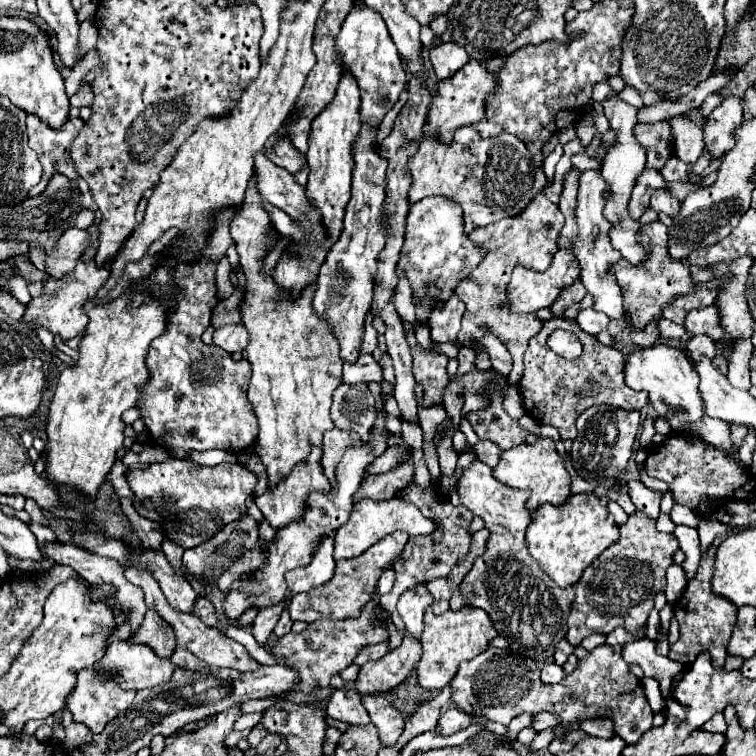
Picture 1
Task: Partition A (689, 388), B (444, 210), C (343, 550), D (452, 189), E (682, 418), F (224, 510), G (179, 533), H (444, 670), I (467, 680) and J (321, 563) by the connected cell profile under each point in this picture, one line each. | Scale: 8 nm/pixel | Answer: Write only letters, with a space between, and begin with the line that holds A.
A E
B
C
D
F G
H
I
J

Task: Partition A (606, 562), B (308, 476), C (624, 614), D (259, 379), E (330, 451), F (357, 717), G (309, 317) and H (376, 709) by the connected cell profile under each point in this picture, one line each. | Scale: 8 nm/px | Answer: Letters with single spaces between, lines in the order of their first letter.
A C
B
D G
E
F
H

